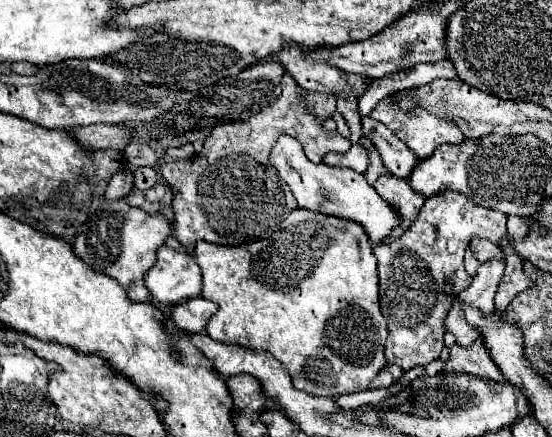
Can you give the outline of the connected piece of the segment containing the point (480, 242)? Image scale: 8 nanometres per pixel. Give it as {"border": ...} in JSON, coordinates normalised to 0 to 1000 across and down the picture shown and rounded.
{"border":[[[855,545],[851,549],[851,568],[862,586],[866,600],[884,600],[891,590],[906,590],[906,595],[917,595],[917,577],[913,568],[906,568],[902,558],[888,554],[888,549],[877,549],[877,545]]]}

